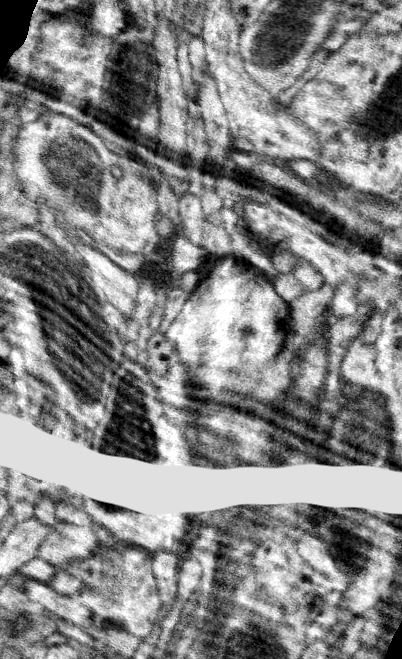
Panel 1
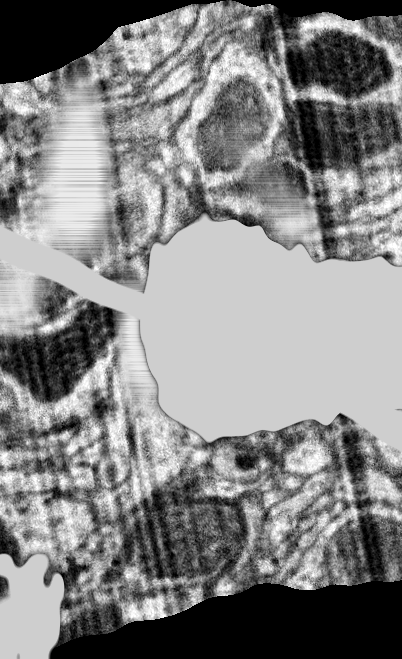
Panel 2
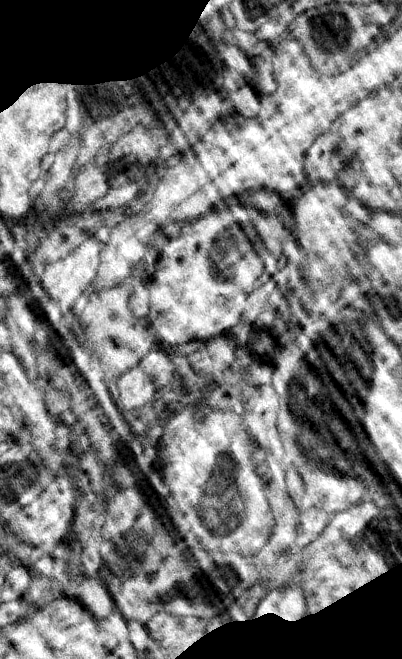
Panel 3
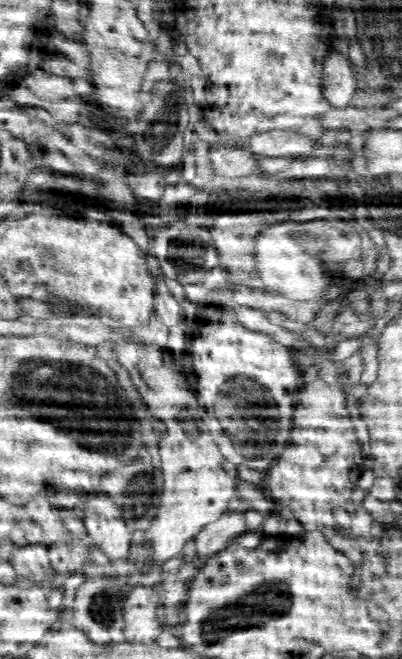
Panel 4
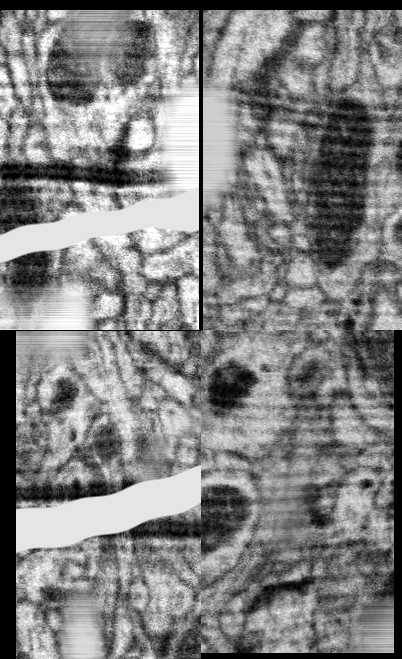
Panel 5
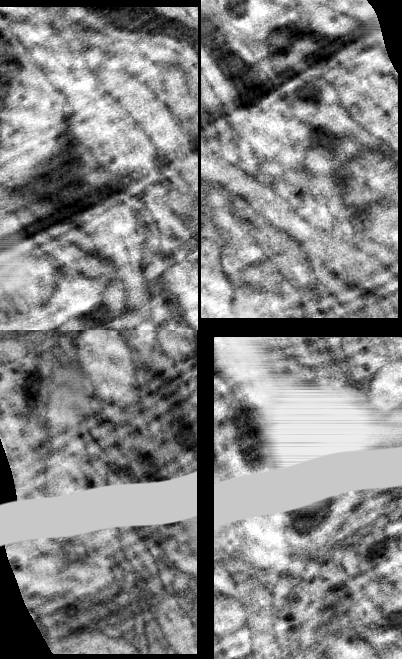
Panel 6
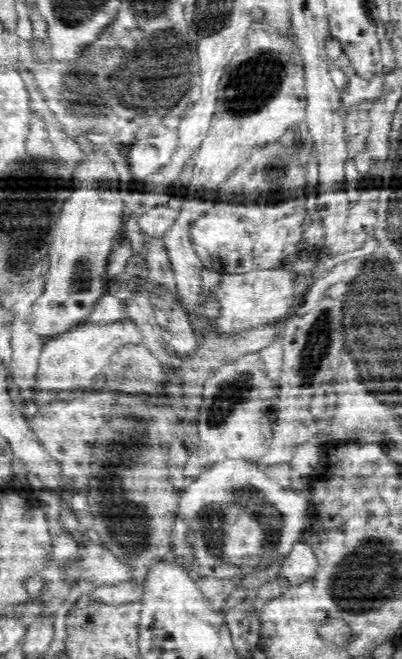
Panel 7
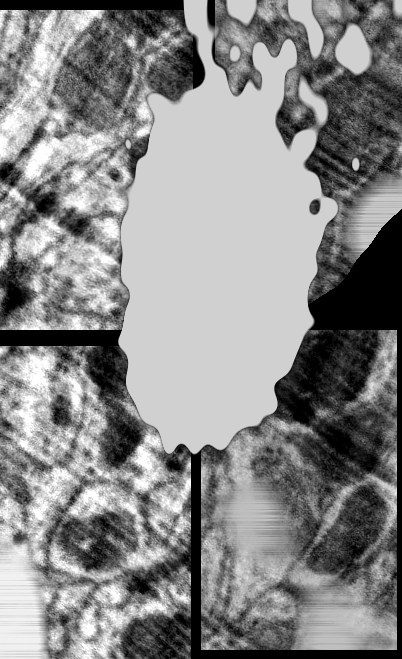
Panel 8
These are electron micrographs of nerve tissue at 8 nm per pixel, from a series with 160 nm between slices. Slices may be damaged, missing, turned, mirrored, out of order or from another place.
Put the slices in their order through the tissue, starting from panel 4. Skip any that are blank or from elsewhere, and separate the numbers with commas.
4, 3, 1, 2, 8, 7, 5, 6

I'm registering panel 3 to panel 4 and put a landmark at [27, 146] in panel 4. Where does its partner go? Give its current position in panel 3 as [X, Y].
[138, 560]

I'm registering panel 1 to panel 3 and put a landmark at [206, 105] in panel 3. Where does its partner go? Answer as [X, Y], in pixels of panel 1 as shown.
[318, 535]

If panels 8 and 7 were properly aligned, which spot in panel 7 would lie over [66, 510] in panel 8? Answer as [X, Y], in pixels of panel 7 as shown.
[200, 534]

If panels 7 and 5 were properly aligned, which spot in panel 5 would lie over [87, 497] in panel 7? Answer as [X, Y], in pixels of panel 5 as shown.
[299, 213]

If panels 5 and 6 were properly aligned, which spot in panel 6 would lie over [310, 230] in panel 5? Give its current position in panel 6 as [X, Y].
[219, 572]

